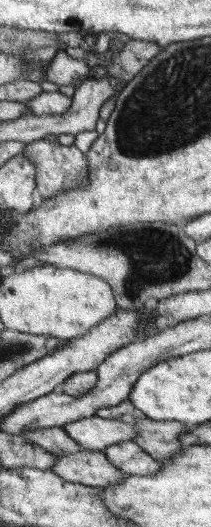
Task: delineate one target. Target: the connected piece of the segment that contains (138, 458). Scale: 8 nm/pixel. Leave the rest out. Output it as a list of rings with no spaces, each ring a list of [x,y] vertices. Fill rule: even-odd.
[[[128,440],[120,444],[110,444],[110,448],[104,450],[104,458],[126,476],[152,476],[162,466],[162,462],[152,460],[152,456],[142,452],[136,442]]]

